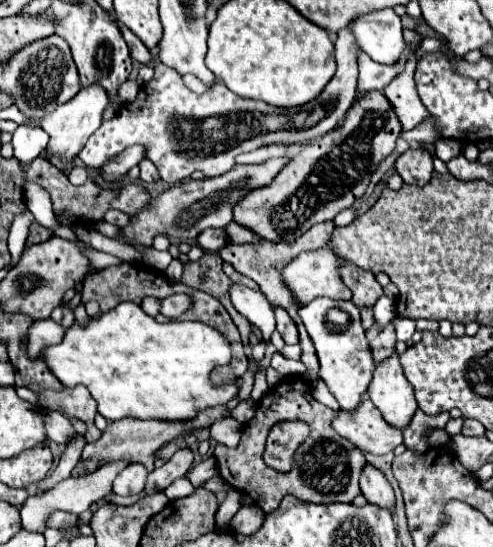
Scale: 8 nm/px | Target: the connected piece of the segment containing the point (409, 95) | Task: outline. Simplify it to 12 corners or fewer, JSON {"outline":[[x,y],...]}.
{"outline":[[412,59],[384,89],[404,131],[428,119],[412,79]]}

